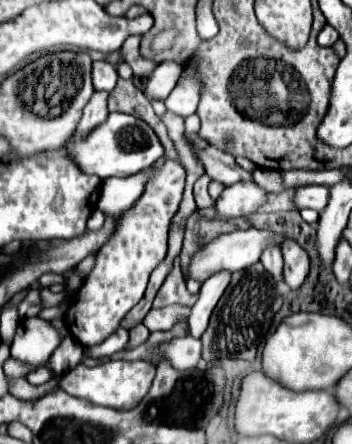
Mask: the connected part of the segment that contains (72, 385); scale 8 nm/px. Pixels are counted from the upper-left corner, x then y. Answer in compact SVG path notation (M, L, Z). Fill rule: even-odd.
M106 361L96 367L78 365L62 375L62 389L74 397L88 399L94 405L106 405L114 409L132 409L148 393L156 369L146 361Z

